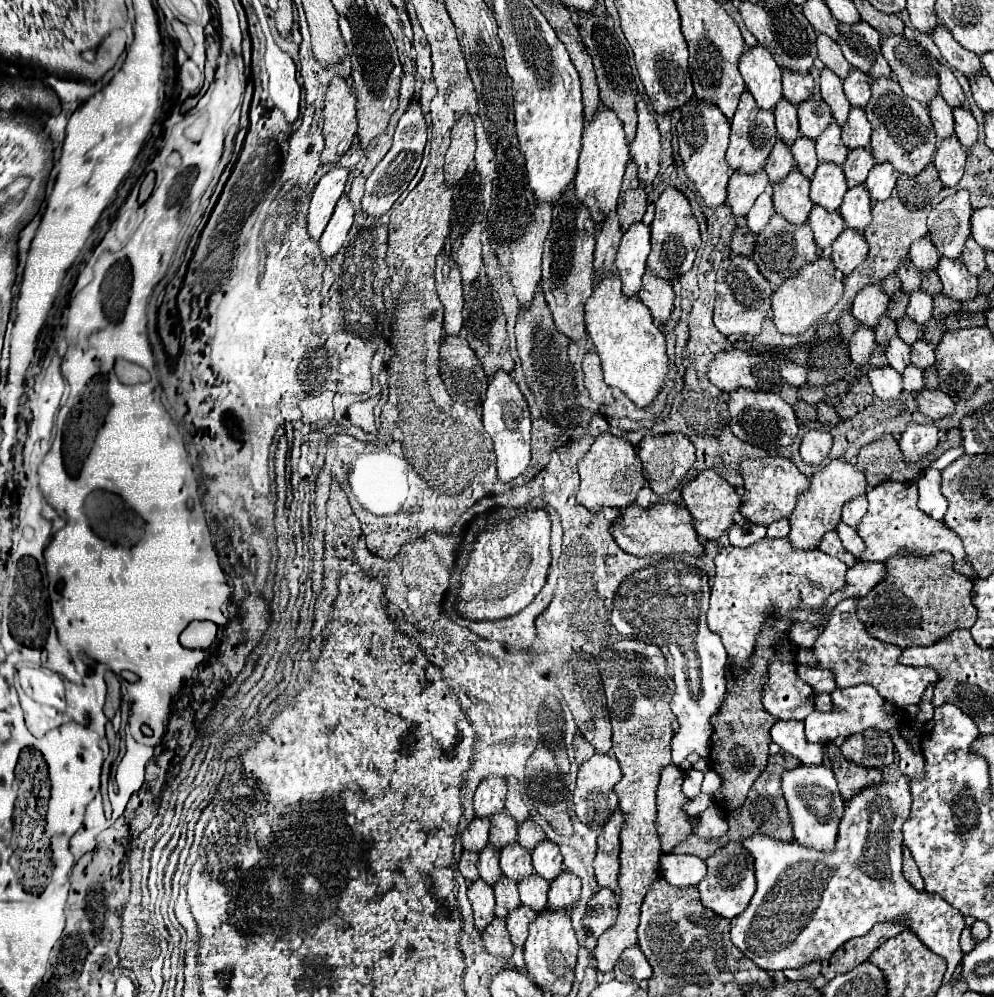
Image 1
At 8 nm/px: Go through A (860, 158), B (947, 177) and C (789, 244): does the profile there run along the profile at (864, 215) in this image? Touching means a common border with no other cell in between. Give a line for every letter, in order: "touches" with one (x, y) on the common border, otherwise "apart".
A: touches (855, 185)
B: apart
C: apart

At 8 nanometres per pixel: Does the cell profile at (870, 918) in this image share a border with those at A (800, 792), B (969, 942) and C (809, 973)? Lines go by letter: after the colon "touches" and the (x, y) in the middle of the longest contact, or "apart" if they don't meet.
A: touches (835, 841)
B: touches (959, 940)
C: touches (803, 967)

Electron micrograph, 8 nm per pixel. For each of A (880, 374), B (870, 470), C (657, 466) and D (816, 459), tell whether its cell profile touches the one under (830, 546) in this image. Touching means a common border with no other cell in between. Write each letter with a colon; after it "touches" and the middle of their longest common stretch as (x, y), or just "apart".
A: apart
B: apart
C: apart
D: apart

